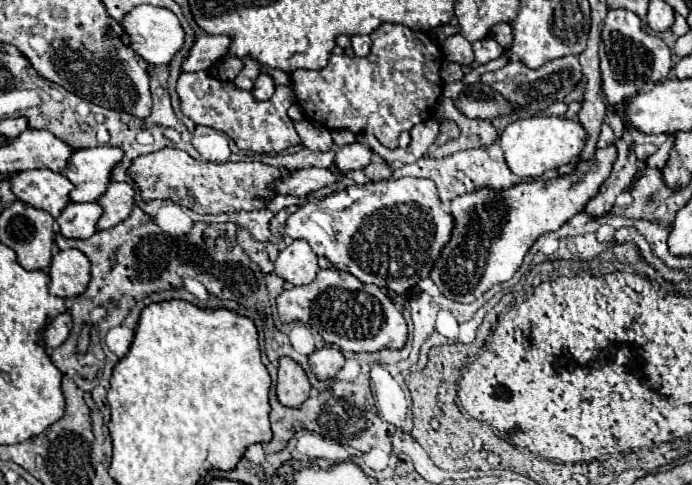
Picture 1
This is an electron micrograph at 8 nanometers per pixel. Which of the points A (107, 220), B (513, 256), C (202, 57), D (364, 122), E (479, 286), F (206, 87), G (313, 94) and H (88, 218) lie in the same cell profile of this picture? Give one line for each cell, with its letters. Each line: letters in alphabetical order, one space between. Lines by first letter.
A
B E
C
D G
F
H

